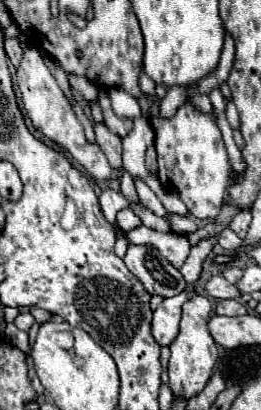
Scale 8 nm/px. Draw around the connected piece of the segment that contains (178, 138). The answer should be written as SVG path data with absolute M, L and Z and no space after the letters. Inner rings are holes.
M189 102L183 104L173 118L151 116L149 122L155 132L155 150L159 162L157 178L161 186L177 194L187 204L191 216L199 220L213 220L225 202L225 192L231 184L233 172L217 122Z

